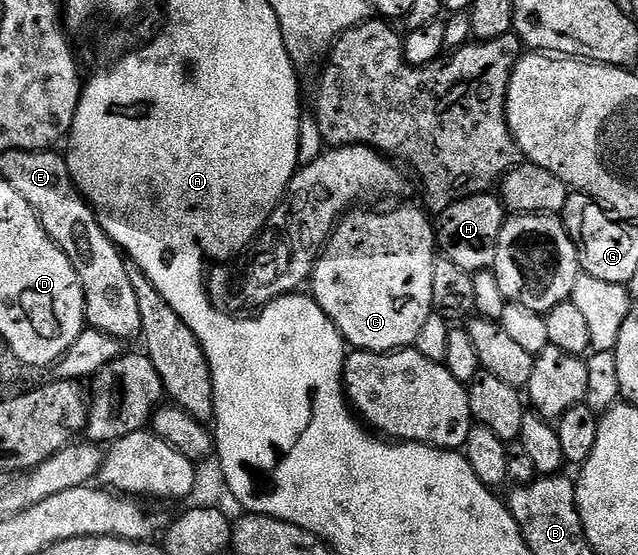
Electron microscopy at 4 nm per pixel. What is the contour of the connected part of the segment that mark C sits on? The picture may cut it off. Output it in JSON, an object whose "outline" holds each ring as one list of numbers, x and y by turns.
{"outline":[[423,208,417,209,392,209,389,213,376,213,380,211,352,211,347,214,332,230,332,236,329,237,327,245,324,246,323,253,317,259,315,267,312,268,310,278,310,295,326,311,326,315,338,327,338,331,343,335,345,342,353,350,363,351,366,353,394,353,398,349,407,349,415,346,418,339,418,331,422,331,422,326,426,319,432,314,432,296,431,282,434,271,434,263,438,256,438,246,436,243,436,230,429,214]]}

